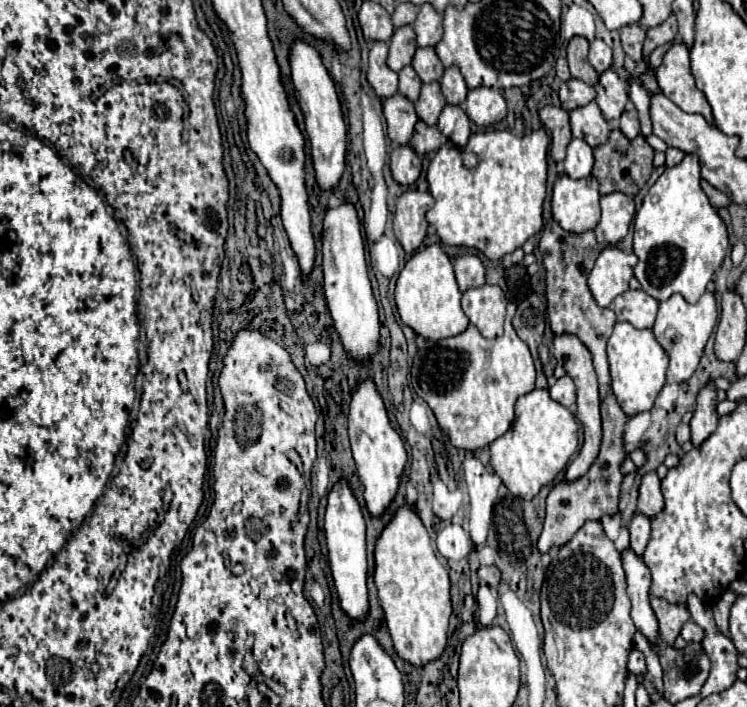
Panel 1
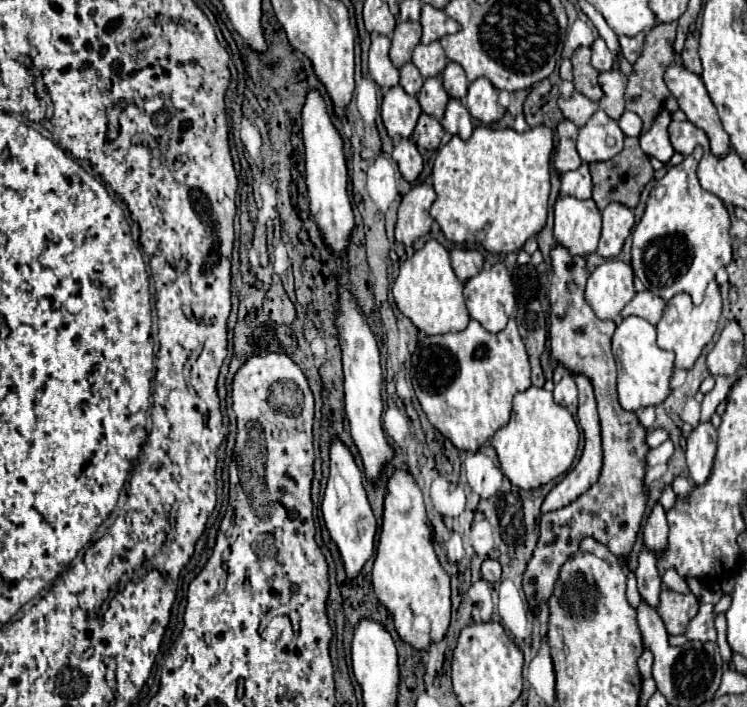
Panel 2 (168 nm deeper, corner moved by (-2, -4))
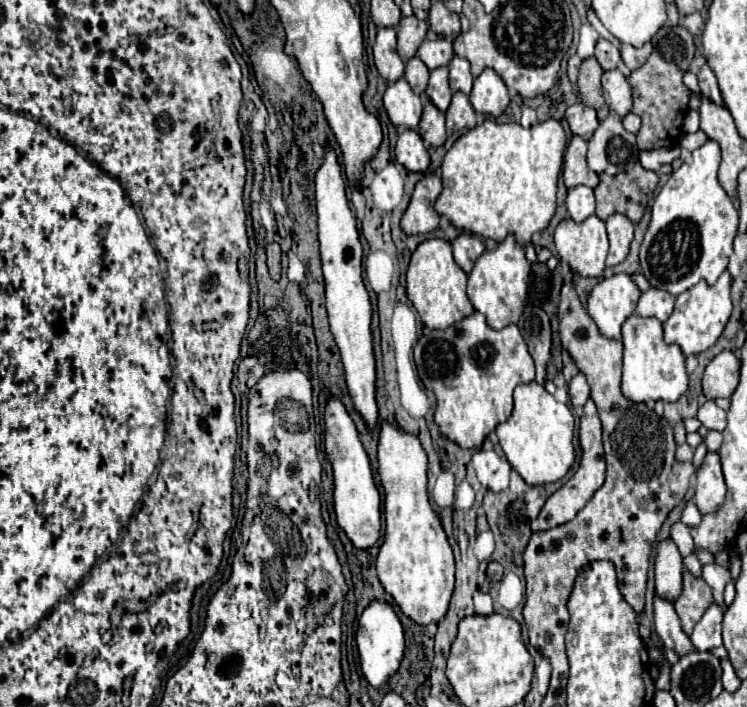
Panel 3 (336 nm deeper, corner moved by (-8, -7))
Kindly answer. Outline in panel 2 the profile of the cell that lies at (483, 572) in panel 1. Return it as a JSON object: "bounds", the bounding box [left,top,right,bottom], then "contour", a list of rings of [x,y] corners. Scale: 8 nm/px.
{"bounds":[481,559,501,583],"contour":[[[487,559],[483,565],[481,565],[481,575],[485,581],[489,583],[497,583],[501,579],[501,565],[493,559]]]}

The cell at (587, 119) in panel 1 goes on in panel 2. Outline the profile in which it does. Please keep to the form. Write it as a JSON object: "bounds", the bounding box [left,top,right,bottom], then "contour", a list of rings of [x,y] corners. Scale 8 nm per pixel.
{"bounds":[577,109,625,161],"contour":[[[601,109],[579,129],[577,151],[583,161],[607,161],[623,149],[625,135],[621,133],[617,121],[607,117]]]}

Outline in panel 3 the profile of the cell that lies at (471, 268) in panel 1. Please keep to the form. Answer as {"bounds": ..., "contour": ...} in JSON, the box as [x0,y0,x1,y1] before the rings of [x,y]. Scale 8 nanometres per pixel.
{"bounds":[453,234,485,274],"contour":[[[459,234],[453,242],[453,256],[455,256],[455,262],[469,274],[471,268],[473,268],[473,262],[485,252],[485,246],[483,246],[483,240],[473,236],[473,234]]]}

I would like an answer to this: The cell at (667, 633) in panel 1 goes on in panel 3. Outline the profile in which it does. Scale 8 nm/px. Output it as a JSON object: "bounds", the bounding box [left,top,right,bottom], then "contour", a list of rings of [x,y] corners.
{"bounds":[675,570,713,634],"contour":[[[689,570],[683,572],[683,594],[675,602],[675,612],[681,618],[685,634],[693,632],[693,626],[701,620],[703,612],[711,606],[713,592],[701,576],[693,576]]]}

